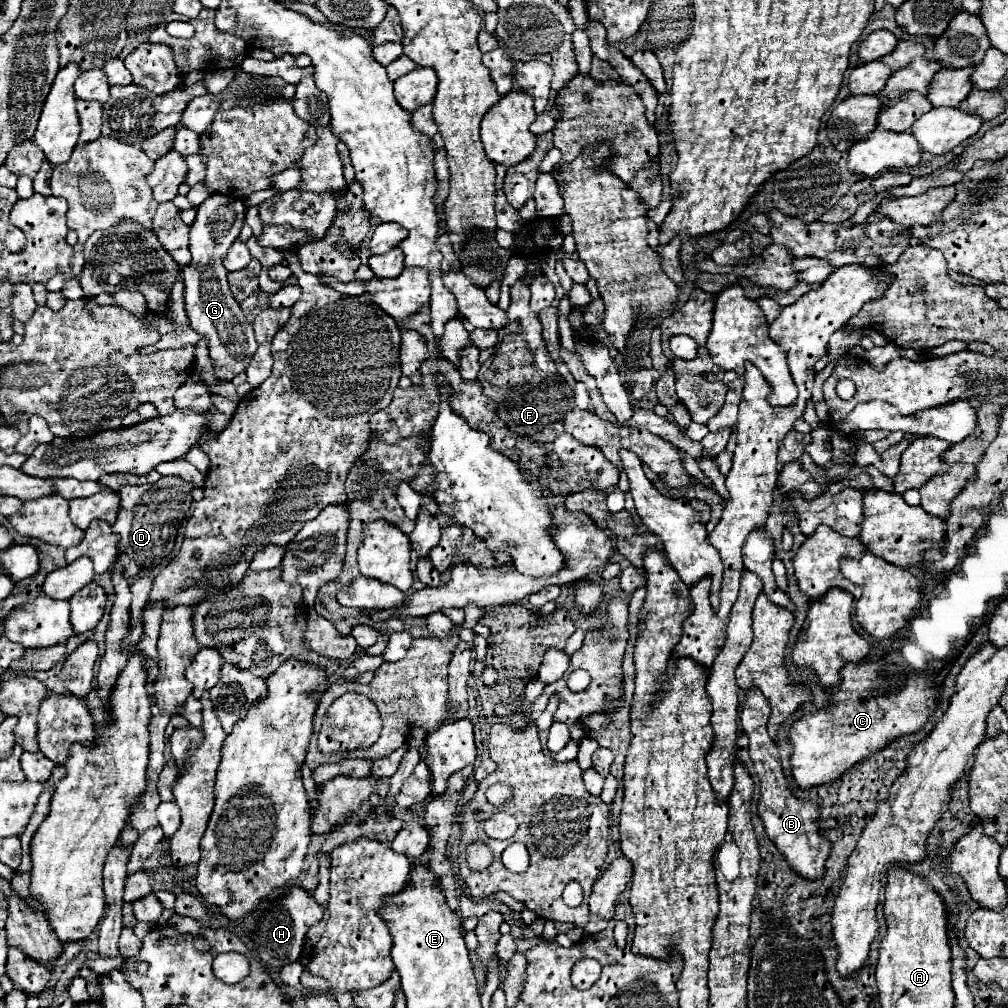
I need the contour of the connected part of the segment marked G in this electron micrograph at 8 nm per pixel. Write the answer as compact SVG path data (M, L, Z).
M222 194L208 196L198 206L196 220L190 228L192 264L188 264L182 270L184 284L186 284L186 290L184 290L186 314L188 314L190 326L208 342L212 368L218 382L230 382L240 372L246 372L246 366L250 364L258 348L254 340L252 322L248 320L240 304L232 296L228 280L226 280L226 268L222 266L222 258L226 250L238 238L240 228L244 224L244 210L246 206L238 198L230 198Z

